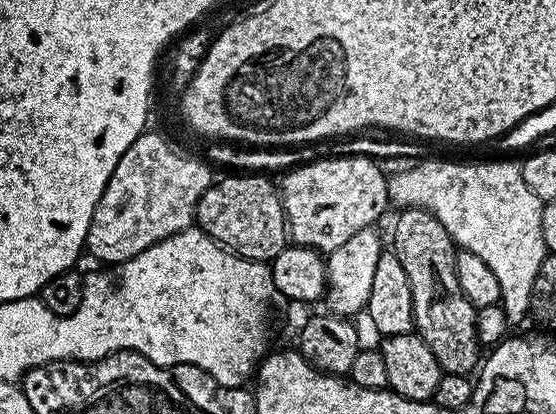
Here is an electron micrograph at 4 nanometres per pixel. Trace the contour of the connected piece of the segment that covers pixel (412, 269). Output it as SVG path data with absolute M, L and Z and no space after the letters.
M403 208L397 213L398 221L394 224L394 244L392 250L408 274L408 286L412 290L412 310L416 335L436 354L436 362L443 372L455 372L461 376L473 373L479 367L478 330L476 327L476 309L472 302L460 290L460 278L456 278L456 245L448 230L428 210L423 208Z

